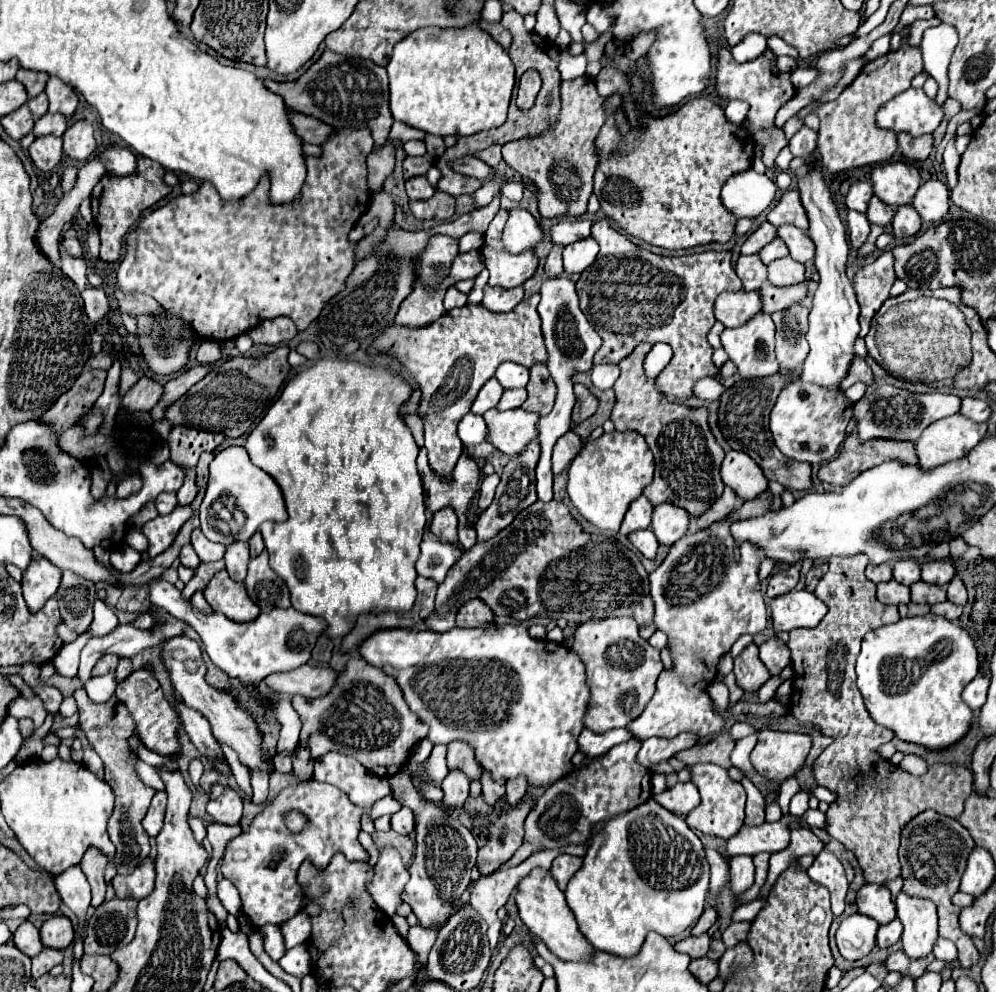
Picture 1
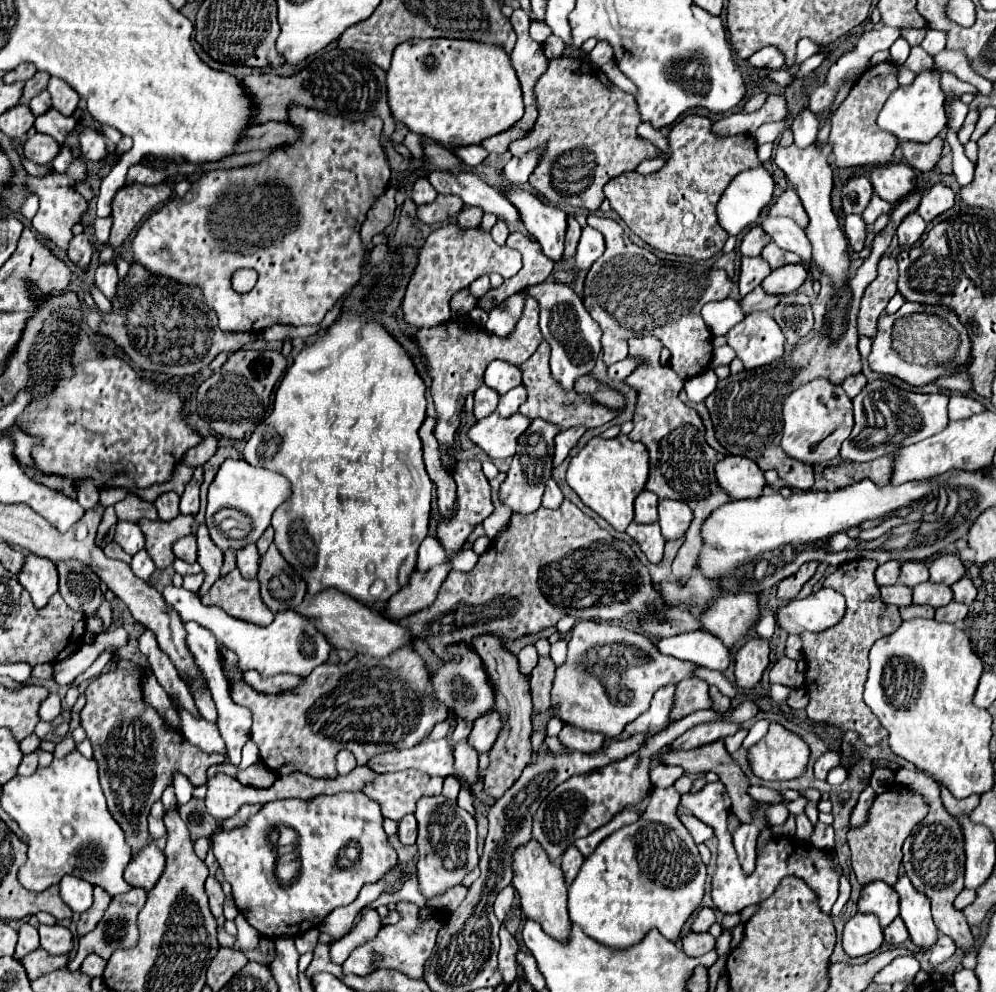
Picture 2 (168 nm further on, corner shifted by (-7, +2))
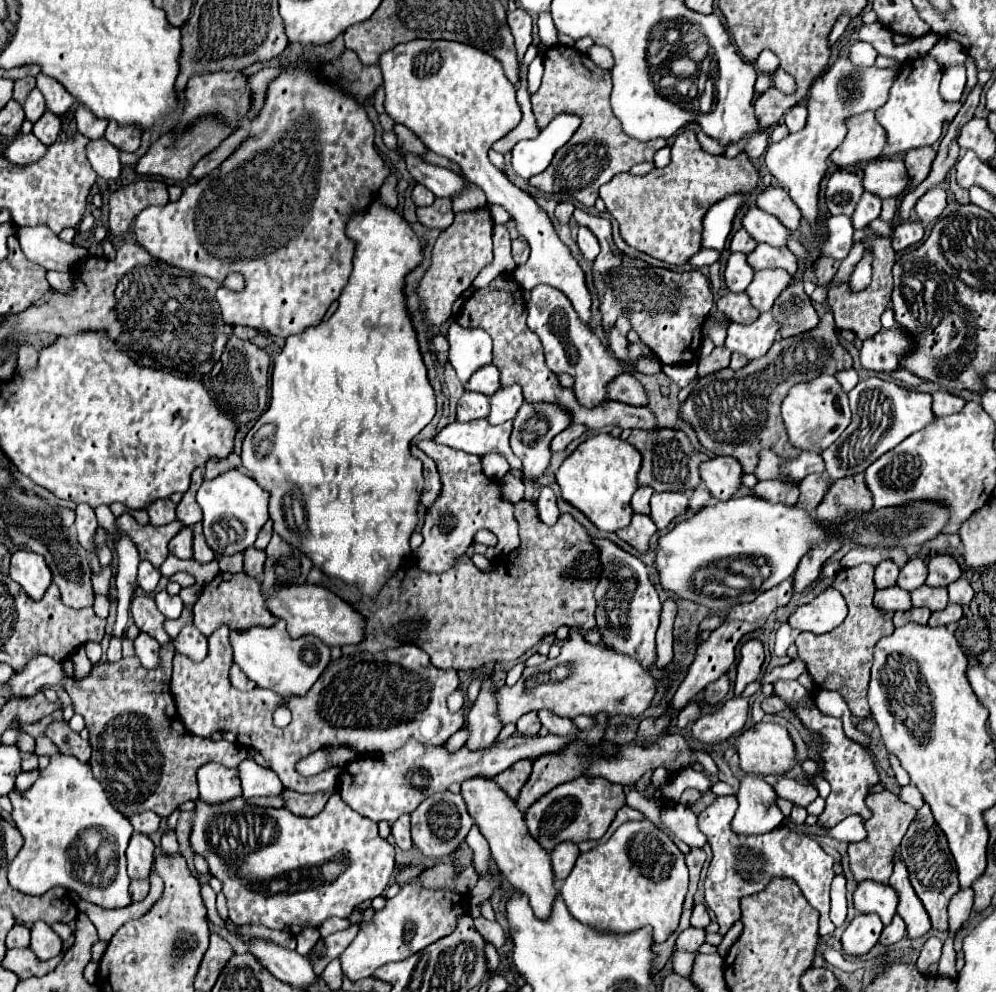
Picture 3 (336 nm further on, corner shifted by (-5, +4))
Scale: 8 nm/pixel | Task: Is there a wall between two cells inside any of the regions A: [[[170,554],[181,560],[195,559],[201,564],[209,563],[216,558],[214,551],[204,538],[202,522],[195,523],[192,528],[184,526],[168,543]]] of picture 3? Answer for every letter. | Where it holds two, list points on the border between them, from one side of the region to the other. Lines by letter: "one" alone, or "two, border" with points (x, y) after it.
A: two, border (192, 528), (191, 550), (193, 557)

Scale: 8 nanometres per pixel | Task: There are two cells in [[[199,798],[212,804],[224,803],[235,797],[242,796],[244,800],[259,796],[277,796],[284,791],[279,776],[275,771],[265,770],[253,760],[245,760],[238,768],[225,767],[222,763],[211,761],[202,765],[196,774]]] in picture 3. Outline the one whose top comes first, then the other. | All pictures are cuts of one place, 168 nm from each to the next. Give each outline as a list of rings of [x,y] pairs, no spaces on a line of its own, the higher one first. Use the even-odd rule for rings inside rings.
[[[253,760],[238,765],[242,797],[244,800],[259,796],[277,796],[284,791],[275,771],[265,770]]]
[[[211,761],[199,767],[196,778],[202,801],[216,804],[242,796],[238,768]]]

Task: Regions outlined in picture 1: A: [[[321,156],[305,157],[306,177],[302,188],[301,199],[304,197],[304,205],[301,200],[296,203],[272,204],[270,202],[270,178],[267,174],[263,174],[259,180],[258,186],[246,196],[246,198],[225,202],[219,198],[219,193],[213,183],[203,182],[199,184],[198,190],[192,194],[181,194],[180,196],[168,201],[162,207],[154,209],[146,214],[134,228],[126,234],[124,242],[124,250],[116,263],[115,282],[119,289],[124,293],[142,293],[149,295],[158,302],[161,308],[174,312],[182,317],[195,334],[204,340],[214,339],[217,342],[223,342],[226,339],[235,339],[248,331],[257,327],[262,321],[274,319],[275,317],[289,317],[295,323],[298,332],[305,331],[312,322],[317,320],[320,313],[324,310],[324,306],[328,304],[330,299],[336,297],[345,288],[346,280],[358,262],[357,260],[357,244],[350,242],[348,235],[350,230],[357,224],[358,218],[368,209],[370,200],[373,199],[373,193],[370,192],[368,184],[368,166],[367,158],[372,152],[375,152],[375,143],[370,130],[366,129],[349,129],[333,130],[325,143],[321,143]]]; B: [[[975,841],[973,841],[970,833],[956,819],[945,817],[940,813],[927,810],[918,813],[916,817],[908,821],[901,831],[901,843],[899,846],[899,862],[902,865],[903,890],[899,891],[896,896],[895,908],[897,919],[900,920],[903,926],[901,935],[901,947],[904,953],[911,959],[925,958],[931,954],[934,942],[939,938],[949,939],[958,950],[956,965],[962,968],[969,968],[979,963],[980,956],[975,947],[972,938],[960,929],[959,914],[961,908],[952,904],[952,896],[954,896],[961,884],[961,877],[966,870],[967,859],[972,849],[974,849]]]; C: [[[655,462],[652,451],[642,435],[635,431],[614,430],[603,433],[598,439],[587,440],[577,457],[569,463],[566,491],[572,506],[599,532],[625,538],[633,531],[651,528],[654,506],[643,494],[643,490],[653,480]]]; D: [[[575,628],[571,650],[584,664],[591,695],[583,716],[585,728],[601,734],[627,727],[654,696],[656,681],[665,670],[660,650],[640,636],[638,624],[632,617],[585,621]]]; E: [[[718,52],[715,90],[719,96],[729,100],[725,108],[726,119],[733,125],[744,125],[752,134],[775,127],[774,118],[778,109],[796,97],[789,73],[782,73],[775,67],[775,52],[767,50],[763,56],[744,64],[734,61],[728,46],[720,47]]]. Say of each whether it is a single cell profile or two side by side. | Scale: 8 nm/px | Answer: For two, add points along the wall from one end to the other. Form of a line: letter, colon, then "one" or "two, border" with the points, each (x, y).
A: one
B: two, border (903, 890), (911, 896), (928, 898), (934, 903), (939, 937)
C: two, border (643, 494), (640, 494), (625, 511), (618, 530), (619, 534)
D: one
E: two, border (729, 100), (741, 99), (749, 105), (744, 124)

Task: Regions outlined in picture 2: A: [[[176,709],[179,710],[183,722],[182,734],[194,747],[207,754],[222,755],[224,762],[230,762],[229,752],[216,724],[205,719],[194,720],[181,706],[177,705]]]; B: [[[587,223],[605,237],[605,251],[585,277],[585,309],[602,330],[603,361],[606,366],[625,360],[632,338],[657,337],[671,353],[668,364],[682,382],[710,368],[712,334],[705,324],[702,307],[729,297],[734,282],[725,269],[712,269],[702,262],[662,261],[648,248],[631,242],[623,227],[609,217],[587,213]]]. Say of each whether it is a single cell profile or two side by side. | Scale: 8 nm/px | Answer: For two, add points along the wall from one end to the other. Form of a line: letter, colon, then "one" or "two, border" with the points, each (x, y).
A: one
B: one

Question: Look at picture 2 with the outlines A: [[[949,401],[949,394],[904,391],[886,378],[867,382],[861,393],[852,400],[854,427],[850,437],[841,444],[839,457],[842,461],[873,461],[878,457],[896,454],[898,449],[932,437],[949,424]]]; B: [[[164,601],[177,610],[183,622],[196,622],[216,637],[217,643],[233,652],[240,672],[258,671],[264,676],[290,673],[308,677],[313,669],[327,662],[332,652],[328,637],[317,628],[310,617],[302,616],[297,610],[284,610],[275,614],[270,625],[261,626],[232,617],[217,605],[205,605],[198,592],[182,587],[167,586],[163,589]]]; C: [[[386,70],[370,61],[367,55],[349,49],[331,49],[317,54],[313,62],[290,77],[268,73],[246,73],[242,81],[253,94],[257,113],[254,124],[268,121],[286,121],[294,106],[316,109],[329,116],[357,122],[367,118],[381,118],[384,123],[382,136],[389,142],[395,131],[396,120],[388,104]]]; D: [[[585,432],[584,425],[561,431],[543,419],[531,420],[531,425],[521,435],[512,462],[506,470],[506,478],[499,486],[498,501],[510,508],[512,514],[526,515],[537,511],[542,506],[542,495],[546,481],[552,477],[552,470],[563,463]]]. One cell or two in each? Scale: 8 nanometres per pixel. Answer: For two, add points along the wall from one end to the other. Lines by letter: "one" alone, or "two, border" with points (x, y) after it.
A: one
B: one
C: one
D: two, border (559, 430), (553, 437), (551, 461), (554, 467)

